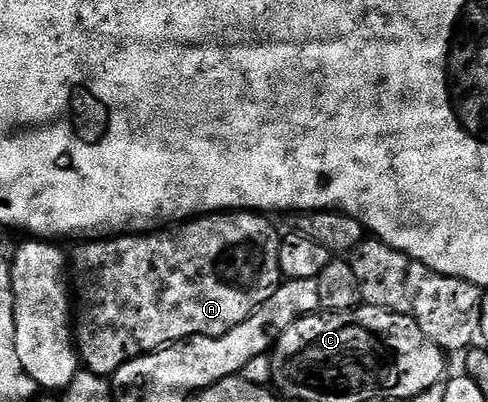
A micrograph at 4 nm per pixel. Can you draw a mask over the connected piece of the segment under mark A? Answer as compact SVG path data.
M228 211L226 213L204 213L202 217L193 217L174 227L168 227L150 233L136 233L122 237L109 237L106 239L88 239L76 244L75 254L70 254L69 269L75 272L75 291L73 287L73 341L77 346L80 362L85 366L86 372L96 373L102 377L110 378L125 363L143 357L147 353L156 353L159 349L166 349L177 341L186 341L189 337L220 337L233 327L245 323L273 291L277 291L284 280L281 271L281 255L279 243L281 233L275 230L275 225L270 216L258 211Z

